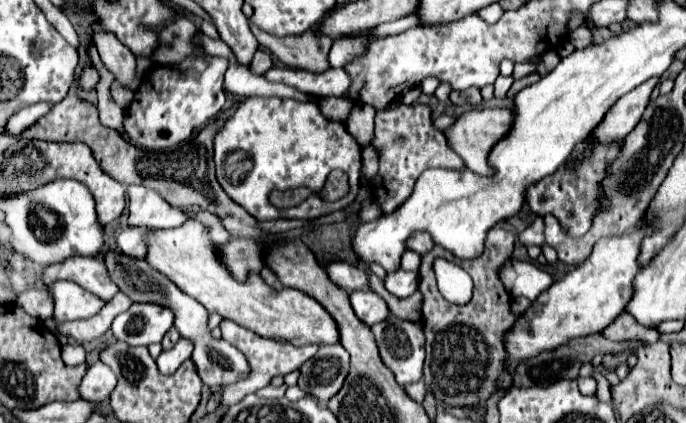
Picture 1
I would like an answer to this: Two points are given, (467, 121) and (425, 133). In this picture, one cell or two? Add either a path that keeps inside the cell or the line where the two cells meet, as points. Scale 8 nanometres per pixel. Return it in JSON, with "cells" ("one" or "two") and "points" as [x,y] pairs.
{"cells":"two","points":[[443,131],[448,146],[460,156],[464,161],[465,167]]}

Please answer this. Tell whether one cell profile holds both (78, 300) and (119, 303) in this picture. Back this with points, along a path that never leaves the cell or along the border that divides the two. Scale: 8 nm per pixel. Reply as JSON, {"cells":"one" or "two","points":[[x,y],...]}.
{"cells":"two","points":[[54,319],[60,322],[69,322],[91,318],[100,312],[105,303]]}

